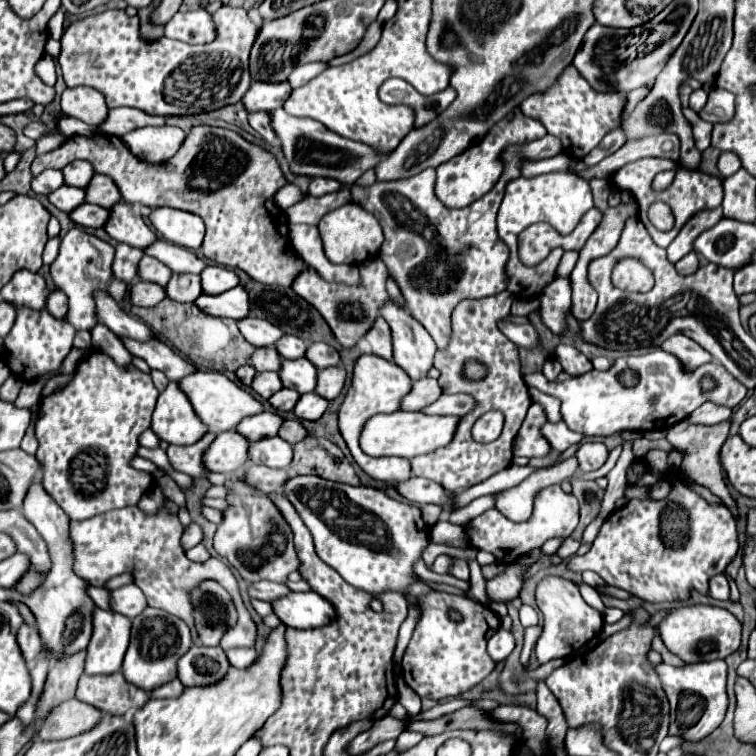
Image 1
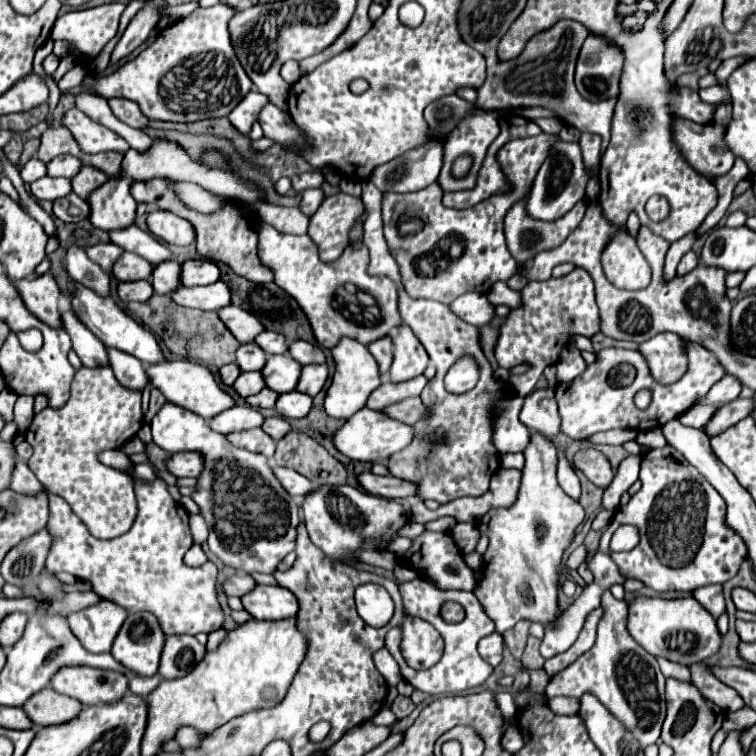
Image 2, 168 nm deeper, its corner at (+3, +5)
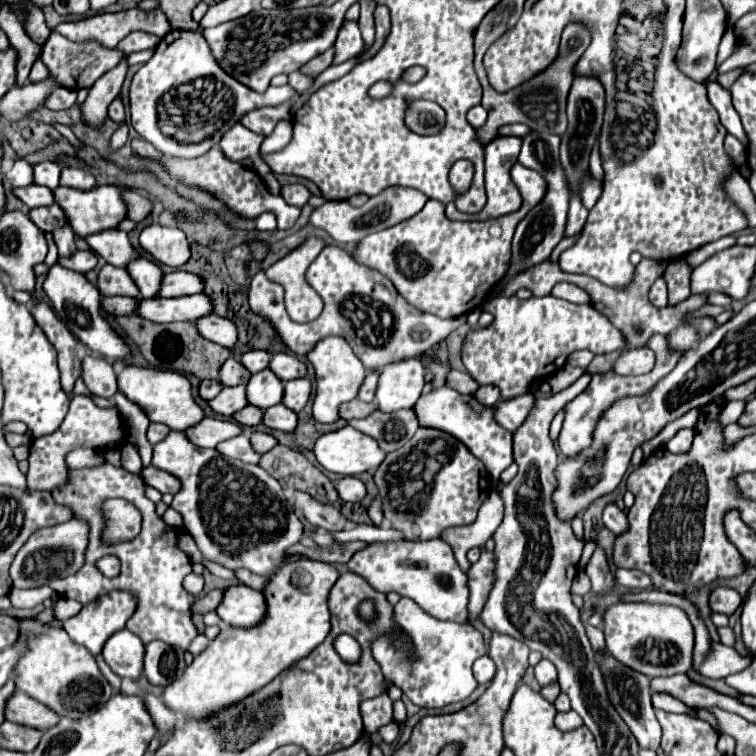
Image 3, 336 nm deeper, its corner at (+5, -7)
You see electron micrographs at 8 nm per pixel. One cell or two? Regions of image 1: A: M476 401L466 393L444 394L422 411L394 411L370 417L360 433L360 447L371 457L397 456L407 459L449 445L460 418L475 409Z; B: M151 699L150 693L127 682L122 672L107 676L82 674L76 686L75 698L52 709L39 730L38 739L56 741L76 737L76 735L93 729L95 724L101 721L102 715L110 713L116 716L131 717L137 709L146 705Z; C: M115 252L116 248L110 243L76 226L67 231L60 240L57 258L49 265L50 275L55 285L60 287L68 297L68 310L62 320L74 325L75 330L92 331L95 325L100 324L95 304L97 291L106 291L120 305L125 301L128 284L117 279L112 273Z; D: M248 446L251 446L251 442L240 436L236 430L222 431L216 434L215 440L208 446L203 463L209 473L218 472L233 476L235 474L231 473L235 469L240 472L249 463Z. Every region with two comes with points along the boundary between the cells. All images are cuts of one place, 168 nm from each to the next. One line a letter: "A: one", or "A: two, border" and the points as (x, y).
A: two, border (421, 411), (429, 414), (458, 415), (460, 417)
B: two, border (75, 698), (92, 704), (104, 713)
C: one
D: one

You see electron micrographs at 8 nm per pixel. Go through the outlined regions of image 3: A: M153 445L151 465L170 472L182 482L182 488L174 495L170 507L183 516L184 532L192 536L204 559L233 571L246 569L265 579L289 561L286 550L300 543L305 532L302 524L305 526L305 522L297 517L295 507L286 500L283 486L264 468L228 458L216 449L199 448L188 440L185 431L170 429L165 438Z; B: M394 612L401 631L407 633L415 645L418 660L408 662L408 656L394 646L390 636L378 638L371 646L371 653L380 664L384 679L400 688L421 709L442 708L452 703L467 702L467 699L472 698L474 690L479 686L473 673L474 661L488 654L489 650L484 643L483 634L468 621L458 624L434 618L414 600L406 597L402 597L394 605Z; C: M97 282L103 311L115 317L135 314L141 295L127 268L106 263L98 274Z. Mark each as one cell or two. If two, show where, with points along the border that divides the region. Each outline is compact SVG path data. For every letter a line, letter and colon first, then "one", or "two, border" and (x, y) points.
A: one
B: one
C: two, border (102, 296), (127, 295), (140, 297)

